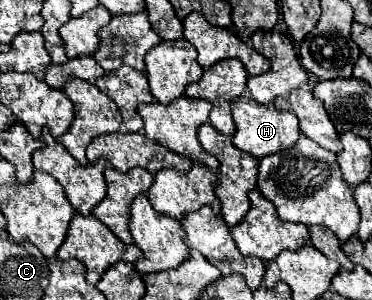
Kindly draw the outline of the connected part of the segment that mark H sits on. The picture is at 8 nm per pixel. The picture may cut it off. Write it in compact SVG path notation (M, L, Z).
M241 95L237 101L233 101L233 119L237 125L233 145L253 157L267 157L277 151L289 149L301 135L299 121L289 111L277 111L273 105L261 105L249 95Z

